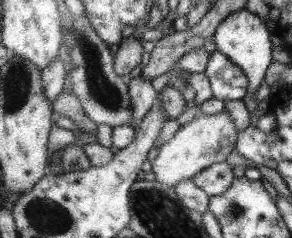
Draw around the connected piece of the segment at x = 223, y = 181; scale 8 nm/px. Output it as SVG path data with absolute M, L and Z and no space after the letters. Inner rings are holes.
M225 161L212 163L191 179L208 197L218 196L230 188L234 180L232 167Z

